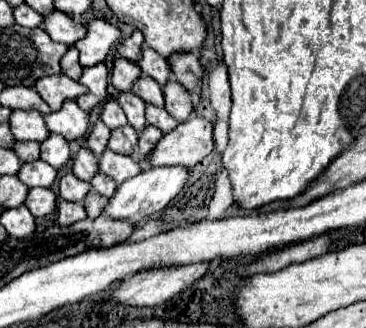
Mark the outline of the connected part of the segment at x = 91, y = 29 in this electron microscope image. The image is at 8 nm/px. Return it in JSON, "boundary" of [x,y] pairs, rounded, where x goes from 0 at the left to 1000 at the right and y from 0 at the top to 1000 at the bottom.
{"boundary":[[[249,58],[238,70],[238,113],[210,125],[199,143],[216,149],[216,192],[227,204],[249,204],[260,192],[287,186],[298,149],[331,119],[331,101],[314,76],[298,76],[276,58]]]}

